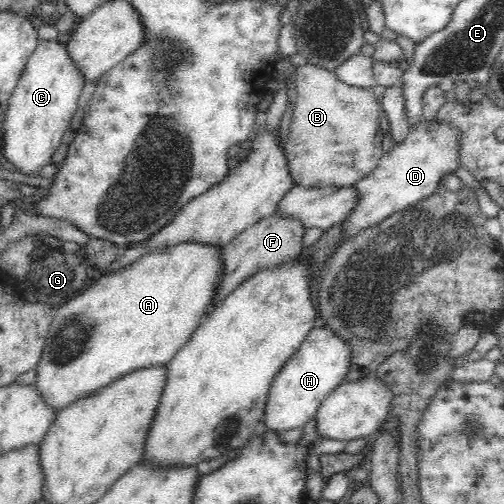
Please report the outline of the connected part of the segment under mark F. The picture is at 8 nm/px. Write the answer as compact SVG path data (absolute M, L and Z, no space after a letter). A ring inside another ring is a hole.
M272 214L259 223L243 230L234 240L231 240L221 249L220 258L223 264L220 283L215 287L212 303L207 309L206 315L214 312L224 302L228 294L232 294L246 280L256 276L258 272L270 270L270 268L282 268L282 265L290 264L300 254L302 246L302 234L304 227L294 217L278 217Z

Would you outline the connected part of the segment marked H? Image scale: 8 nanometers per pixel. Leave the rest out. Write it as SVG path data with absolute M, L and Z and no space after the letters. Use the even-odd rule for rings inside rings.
M324 326L315 327L272 380L263 418L266 430L292 430L314 419L320 404L344 380L350 356L344 340Z

